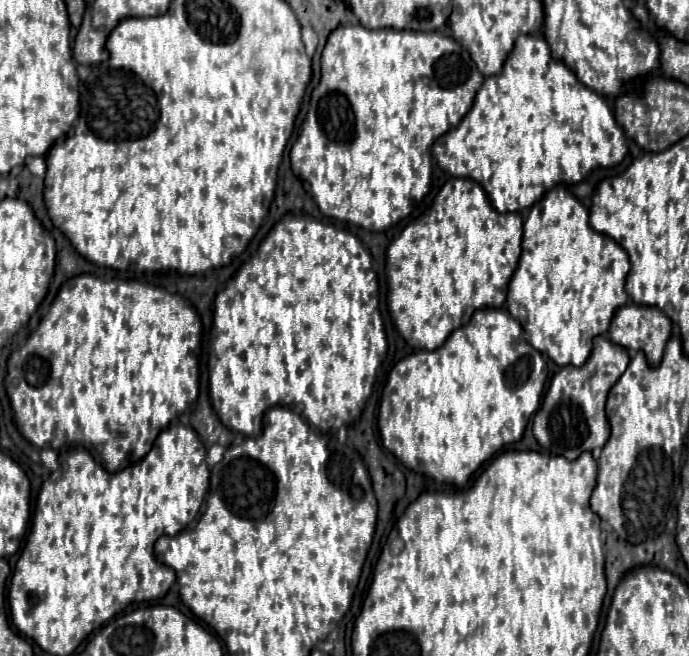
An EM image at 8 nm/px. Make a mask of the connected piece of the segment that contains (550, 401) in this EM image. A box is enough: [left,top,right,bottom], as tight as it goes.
[532,336,630,460]

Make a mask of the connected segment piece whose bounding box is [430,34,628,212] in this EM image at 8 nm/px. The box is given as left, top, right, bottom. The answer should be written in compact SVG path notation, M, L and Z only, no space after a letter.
M522 34L516 38L502 72L484 78L468 114L458 126L436 138L430 150L442 170L452 176L478 180L498 212L522 212L556 184L576 184L598 166L616 166L628 152L624 132L616 124L610 104L582 84L566 64L552 60L548 42L538 34Z

